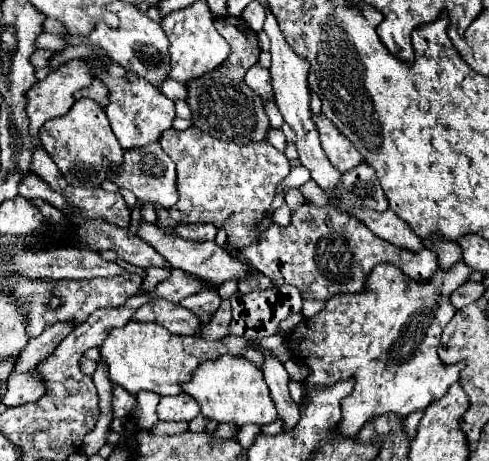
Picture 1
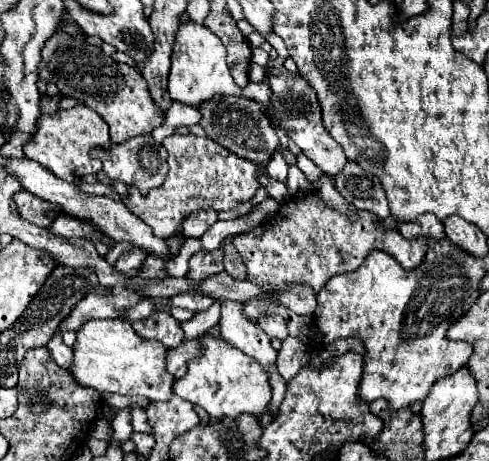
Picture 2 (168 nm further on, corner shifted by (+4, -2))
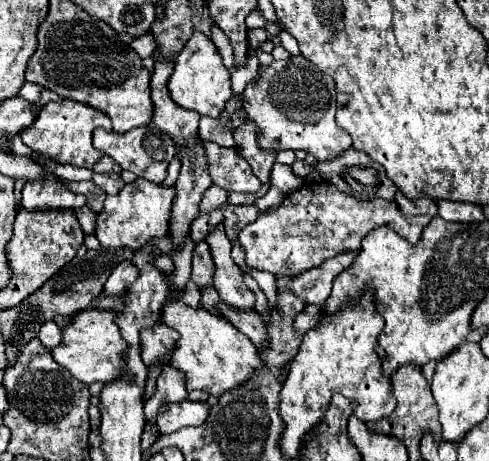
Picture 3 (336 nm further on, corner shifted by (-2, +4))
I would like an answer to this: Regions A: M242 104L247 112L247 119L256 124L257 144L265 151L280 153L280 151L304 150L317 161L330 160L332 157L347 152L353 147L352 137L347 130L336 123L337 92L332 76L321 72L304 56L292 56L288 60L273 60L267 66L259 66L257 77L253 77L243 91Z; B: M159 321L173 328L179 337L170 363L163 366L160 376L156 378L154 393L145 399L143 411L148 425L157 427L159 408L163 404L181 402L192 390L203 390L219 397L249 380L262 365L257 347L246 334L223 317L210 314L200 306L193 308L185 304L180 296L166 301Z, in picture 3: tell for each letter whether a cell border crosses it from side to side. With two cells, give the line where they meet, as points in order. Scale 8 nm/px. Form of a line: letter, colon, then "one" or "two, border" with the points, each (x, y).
A: one
B: two, border (169, 364), (183, 375), (183, 385), (188, 392)

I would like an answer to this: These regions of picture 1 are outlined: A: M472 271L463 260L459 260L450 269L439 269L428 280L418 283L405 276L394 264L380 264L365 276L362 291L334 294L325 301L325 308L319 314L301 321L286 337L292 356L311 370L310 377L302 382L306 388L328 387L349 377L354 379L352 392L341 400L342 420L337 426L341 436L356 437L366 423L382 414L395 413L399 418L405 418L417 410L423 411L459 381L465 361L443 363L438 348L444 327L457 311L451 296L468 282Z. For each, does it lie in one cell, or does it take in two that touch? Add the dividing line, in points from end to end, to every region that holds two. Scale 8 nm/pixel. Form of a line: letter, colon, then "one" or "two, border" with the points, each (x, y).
A: one

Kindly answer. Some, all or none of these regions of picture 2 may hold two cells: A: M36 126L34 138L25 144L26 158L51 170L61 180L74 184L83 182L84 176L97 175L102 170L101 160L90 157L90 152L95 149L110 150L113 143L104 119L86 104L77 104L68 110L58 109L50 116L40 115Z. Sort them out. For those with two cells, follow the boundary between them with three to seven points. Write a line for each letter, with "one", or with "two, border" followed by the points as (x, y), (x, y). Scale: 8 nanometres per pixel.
A: one

